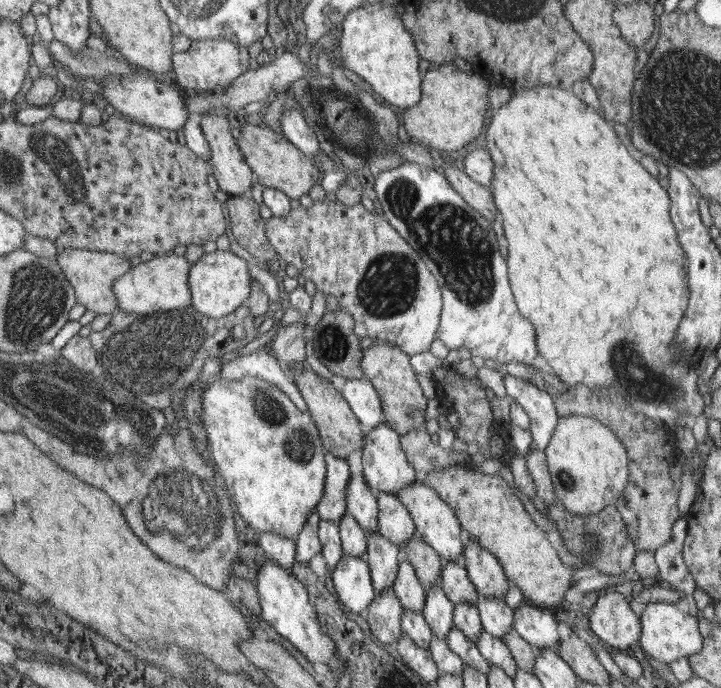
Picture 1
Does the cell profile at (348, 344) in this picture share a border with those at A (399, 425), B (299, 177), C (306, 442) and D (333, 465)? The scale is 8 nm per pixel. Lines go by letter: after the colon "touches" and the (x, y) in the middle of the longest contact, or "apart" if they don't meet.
A: touches (360, 364)
B: apart
C: apart
D: apart

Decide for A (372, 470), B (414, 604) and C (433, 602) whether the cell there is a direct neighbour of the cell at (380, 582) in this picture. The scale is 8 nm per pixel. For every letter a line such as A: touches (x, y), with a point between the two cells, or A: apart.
A: apart
B: touches (396, 572)
C: apart

